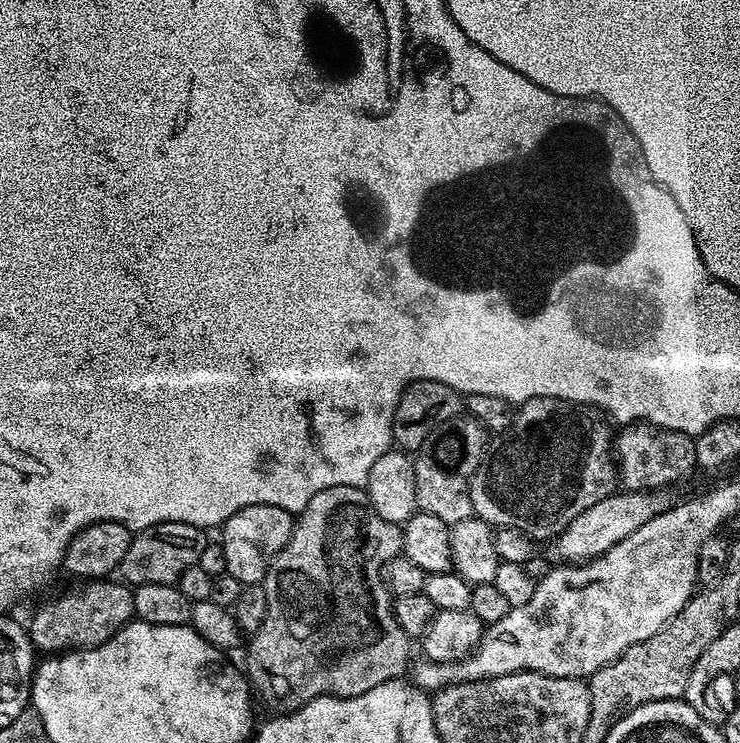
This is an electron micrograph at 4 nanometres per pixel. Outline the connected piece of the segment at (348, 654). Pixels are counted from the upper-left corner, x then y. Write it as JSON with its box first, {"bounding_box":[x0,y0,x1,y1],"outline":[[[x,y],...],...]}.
{"bounding_box":[246,486,411,710],"outline":[[[330,486],[326,490],[318,490],[314,498],[304,507],[304,511],[299,513],[295,521],[295,528],[289,541],[274,559],[267,569],[267,575],[262,583],[264,593],[268,599],[266,606],[266,622],[258,626],[258,630],[251,633],[252,645],[248,648],[248,668],[246,675],[255,688],[268,700],[273,700],[280,710],[295,710],[301,708],[306,702],[310,702],[319,696],[341,696],[342,698],[354,698],[358,694],[366,694],[366,690],[374,690],[374,686],[382,686],[391,680],[401,679],[408,668],[408,655],[411,654],[410,637],[404,633],[399,621],[396,620],[395,611],[380,612],[380,600],[376,595],[380,592],[380,567],[382,569],[392,563],[402,552],[402,528],[399,524],[391,524],[376,515],[371,507],[363,503],[356,504],[358,489],[354,486]]]}

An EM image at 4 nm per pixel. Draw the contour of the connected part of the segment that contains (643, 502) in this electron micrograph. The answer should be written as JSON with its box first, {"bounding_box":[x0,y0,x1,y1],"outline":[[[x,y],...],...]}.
{"bounding_box":[554,490,670,562],"outline":[[[664,490],[613,491],[612,495],[602,498],[602,502],[594,502],[590,510],[582,510],[582,514],[574,518],[574,522],[566,528],[564,533],[555,537],[554,545],[556,544],[557,550],[565,556],[563,559],[568,562],[583,562],[600,556],[606,550],[610,550],[610,546],[622,542],[622,538],[634,534],[638,526],[646,526],[650,518],[658,518],[658,514],[666,511],[670,506],[667,494],[668,492]]]}

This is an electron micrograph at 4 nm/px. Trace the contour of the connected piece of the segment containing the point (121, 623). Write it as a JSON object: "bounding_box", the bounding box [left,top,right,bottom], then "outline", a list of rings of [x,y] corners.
{"bounding_box":[26,582,136,654],"outline":[[[123,582],[89,583],[82,592],[74,592],[70,596],[62,596],[44,604],[32,616],[32,625],[26,631],[32,641],[33,649],[44,651],[44,654],[63,654],[69,650],[95,650],[100,644],[107,642],[112,636],[120,635],[125,626],[131,624],[136,611],[134,610],[133,589]]]}

